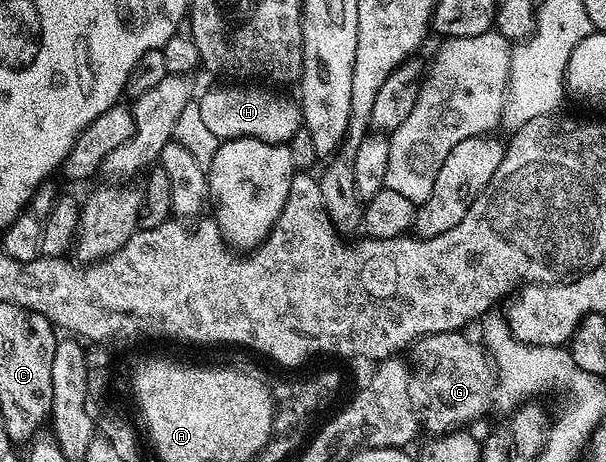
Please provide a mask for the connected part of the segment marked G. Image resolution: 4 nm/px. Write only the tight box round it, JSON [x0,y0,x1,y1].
[410,333,495,436]

